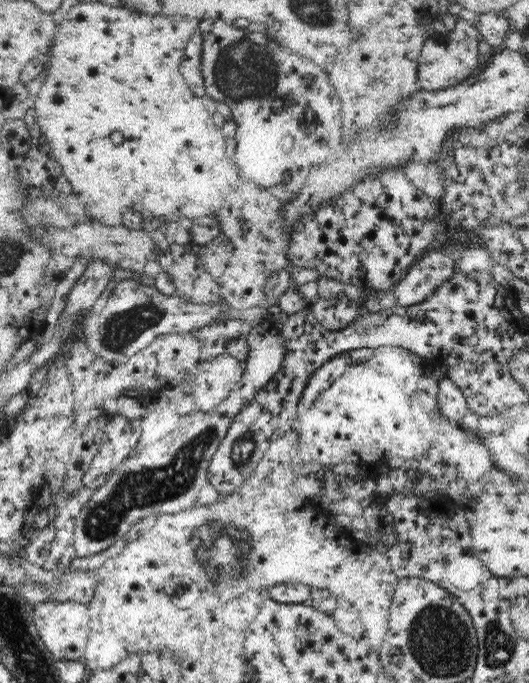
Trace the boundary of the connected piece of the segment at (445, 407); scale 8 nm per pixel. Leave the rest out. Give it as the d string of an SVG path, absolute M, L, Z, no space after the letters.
M446 375L437 378L438 394L437 407L451 422L463 425L472 425L470 412L466 406L466 397L462 390L455 385Z

